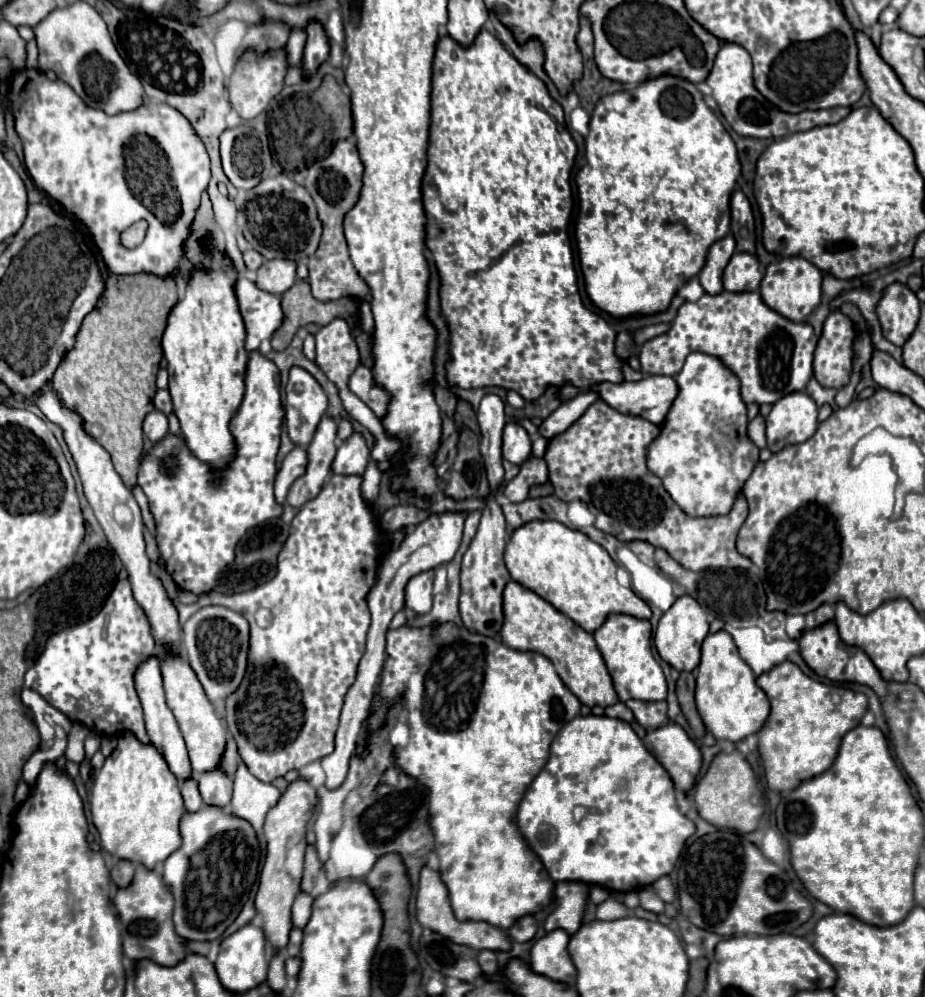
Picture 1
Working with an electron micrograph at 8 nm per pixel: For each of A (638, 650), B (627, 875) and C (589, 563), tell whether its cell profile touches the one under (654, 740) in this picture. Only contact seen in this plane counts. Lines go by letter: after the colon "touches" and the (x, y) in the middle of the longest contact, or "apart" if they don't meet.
A: apart
B: touches (659, 762)
C: apart

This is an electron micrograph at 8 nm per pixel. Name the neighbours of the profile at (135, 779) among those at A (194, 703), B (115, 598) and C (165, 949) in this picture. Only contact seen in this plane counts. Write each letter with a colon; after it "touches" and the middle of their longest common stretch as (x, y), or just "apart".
A: apart
B: touches (133, 734)
C: touches (146, 866)

